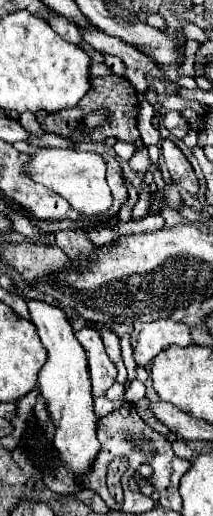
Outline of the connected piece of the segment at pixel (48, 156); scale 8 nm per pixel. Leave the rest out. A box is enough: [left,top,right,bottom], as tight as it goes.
[22,148,113,216]

